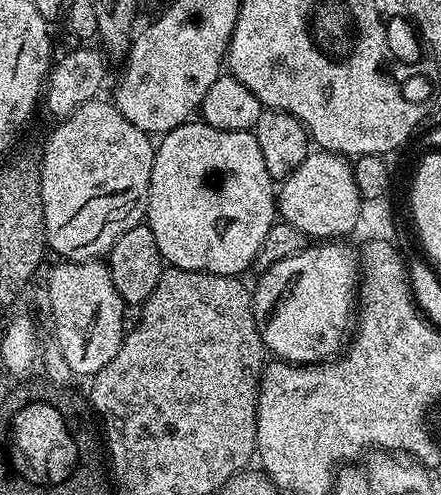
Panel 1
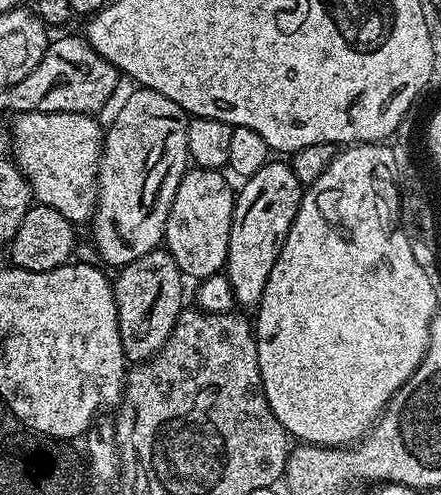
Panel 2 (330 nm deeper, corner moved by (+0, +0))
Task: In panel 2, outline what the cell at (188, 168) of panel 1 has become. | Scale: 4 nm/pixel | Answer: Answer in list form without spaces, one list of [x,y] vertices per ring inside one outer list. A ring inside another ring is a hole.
[[[189,167],[166,218],[163,247],[173,256],[183,275],[193,276],[196,282],[216,272],[224,272],[228,263],[230,226],[236,201],[234,188],[228,185],[229,177],[224,175],[223,171],[214,168]]]

